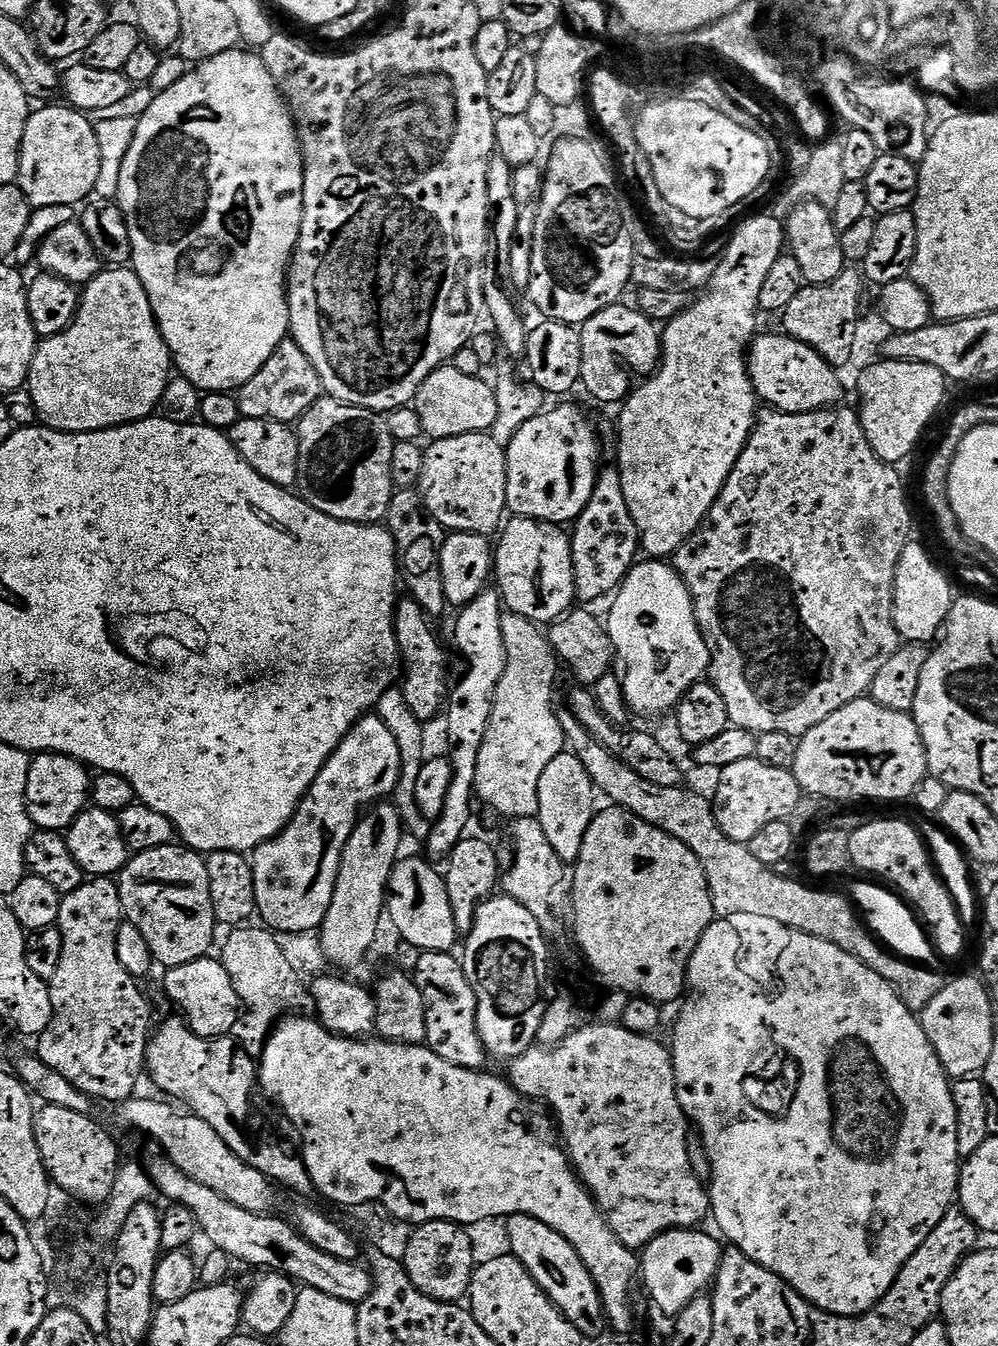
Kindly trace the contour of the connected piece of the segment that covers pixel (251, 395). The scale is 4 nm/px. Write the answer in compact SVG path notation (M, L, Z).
M285 338L276 347L274 354L270 354L266 366L262 366L262 370L258 370L258 374L254 374L254 378L250 378L250 382L238 390L238 403L243 419L278 420L281 424L291 425L299 421L321 396L322 385L318 370L314 370L310 358L302 354L295 340Z

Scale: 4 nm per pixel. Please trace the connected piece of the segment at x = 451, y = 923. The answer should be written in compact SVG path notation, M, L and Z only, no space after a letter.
M424 858L397 860L390 874L386 906L407 947L420 948L421 953L448 954L458 939L454 910L450 906L450 894L446 894L443 875L436 873L427 862Z

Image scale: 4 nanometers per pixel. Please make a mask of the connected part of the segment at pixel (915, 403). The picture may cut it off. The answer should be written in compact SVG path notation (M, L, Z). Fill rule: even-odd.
M881 359L880 364L872 364L860 376L860 408L858 407L858 415L860 417L860 425L866 434L866 438L870 442L870 446L874 450L874 454L878 454L878 458L885 460L887 464L893 466L899 465L899 460L904 460L916 448L916 443L920 440L920 435L928 428L928 423L936 416L936 411L940 408L940 403L944 400L944 384L946 385L946 377L941 374L938 369L929 364L919 364L918 362L898 362L897 360Z

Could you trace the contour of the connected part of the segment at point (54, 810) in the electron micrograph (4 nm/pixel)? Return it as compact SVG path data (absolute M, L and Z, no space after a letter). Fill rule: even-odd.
M55 752L36 754L26 778L28 817L37 829L63 833L90 804L90 772L81 761Z

